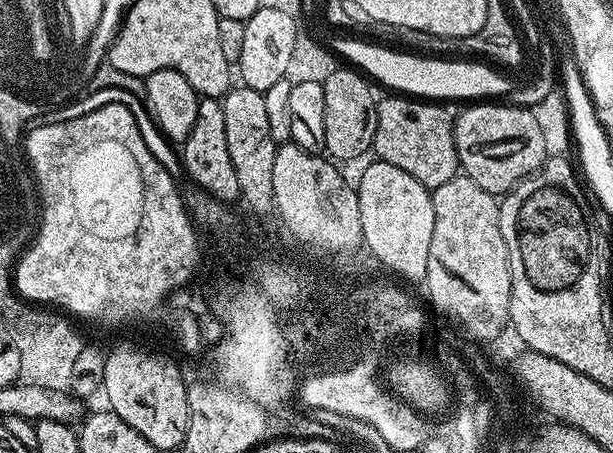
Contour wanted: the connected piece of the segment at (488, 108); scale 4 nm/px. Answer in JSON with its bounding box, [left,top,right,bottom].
[453,103,547,197]

